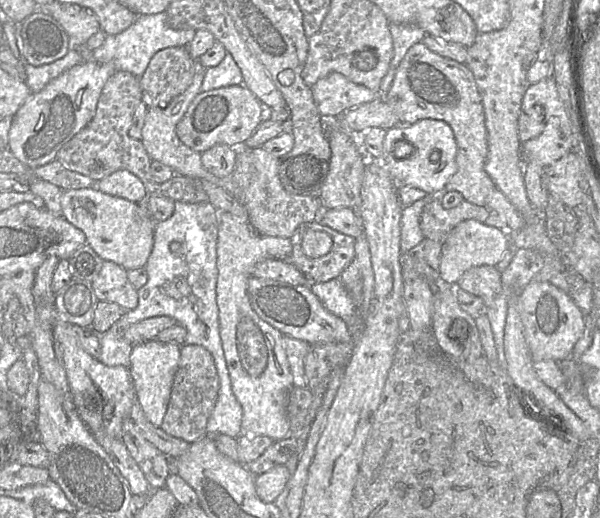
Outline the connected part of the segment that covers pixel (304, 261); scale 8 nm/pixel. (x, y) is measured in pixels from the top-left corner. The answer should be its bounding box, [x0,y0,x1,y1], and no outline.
[288,221,355,283]

